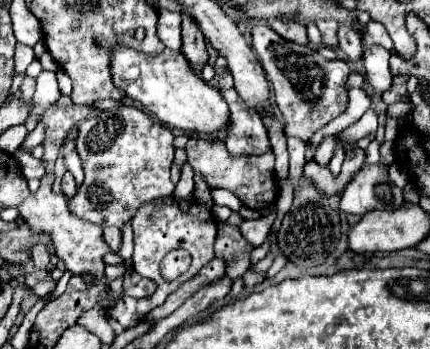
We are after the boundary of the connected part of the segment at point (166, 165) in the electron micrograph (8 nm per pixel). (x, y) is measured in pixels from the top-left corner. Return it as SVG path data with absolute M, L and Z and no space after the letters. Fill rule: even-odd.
M123 105L115 111L101 111L85 119L77 139L85 181L79 193L71 197L69 213L103 229L111 225L121 229L143 203L171 195L175 189L169 179L175 153L171 141L173 133L169 127L155 123L147 113L131 105Z

